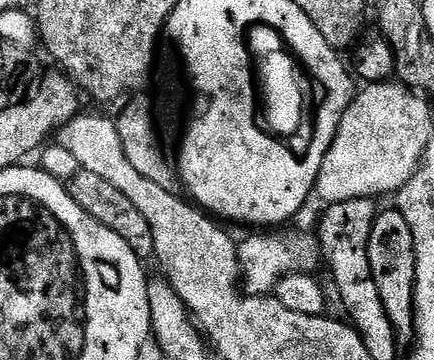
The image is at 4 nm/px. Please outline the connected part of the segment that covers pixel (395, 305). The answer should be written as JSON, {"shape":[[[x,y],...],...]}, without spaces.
{"shape":[[[396,209],[382,210],[371,229],[369,242],[369,256],[371,257],[371,271],[375,277],[375,285],[379,285],[379,297],[383,297],[383,305],[389,314],[389,320],[397,328],[397,337],[401,341],[413,338],[413,290],[415,289],[415,241],[411,237],[411,225],[403,221],[403,213]]]}

